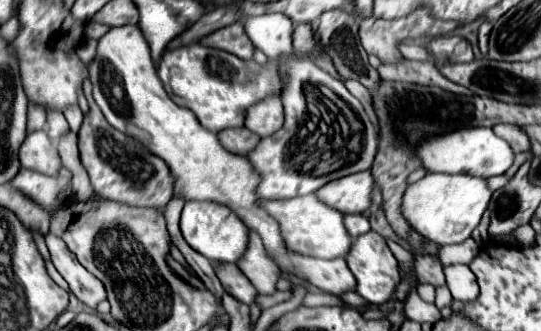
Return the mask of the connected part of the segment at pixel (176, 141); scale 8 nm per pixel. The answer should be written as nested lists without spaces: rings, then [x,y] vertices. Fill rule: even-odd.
[[[138,25],[110,28],[98,40],[96,56],[88,64],[88,70],[90,82],[94,86],[94,100],[100,106],[104,118],[116,130],[140,140],[152,154],[160,156],[170,166],[176,178],[174,194],[180,194],[186,200],[214,200],[226,204],[238,214],[242,222],[246,222],[248,228],[256,230],[262,236],[264,246],[276,256],[284,272],[294,272],[298,278],[306,278],[312,286],[334,296],[340,296],[346,290],[356,290],[356,278],[344,258],[322,260],[300,256],[284,248],[278,222],[270,214],[266,214],[266,210],[256,206],[256,186],[260,182],[260,176],[244,156],[236,156],[224,150],[216,134],[204,130],[190,110],[176,106],[168,98],[156,74],[150,46],[146,38],[142,38],[142,30]]]

